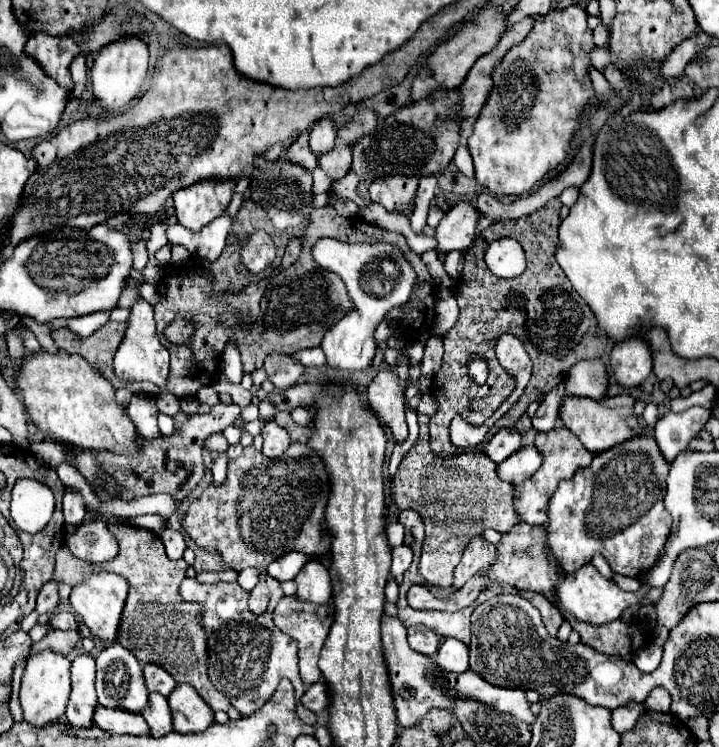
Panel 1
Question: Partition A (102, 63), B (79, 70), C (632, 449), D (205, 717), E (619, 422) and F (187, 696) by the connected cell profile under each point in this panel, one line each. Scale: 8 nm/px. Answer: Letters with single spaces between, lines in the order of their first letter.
A
B
C
D F
E

